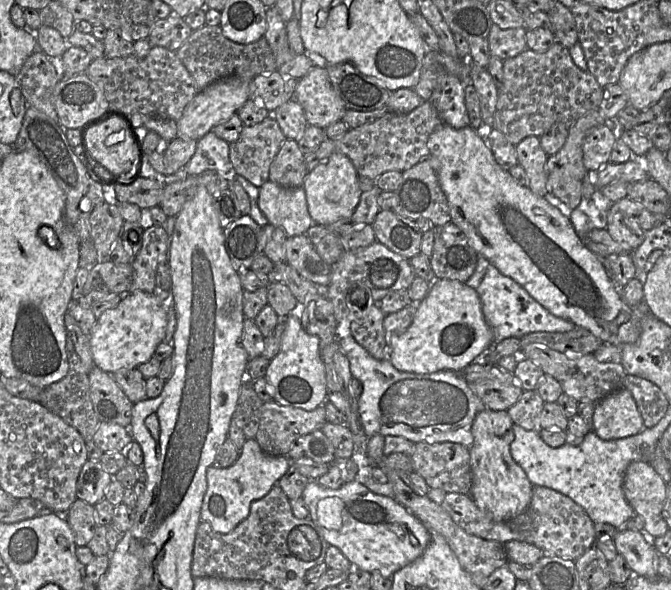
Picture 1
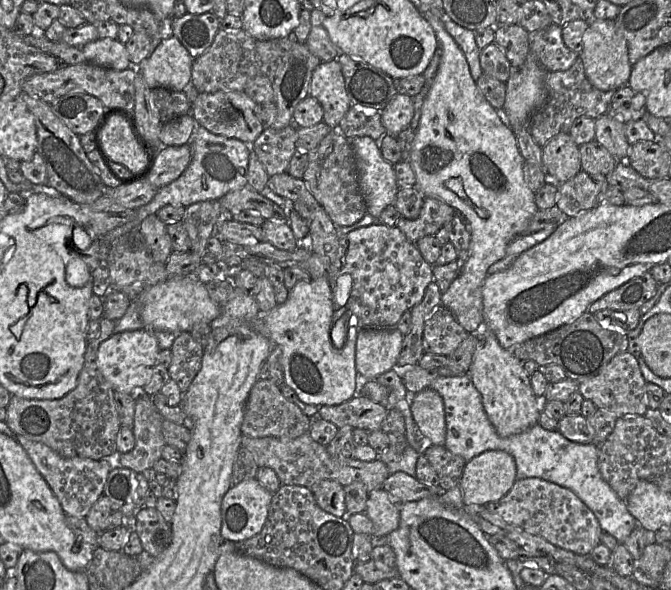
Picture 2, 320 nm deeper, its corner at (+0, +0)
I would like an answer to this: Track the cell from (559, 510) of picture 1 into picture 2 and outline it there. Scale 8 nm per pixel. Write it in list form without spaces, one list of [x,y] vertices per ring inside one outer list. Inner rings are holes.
[[[541,478],[516,479],[501,499],[485,504],[505,522],[579,555],[589,555],[601,543],[601,526],[594,513],[570,489]]]

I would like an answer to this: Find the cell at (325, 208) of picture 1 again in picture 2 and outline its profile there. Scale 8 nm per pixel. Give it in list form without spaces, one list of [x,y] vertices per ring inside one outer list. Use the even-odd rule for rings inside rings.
[[[367,136],[348,139],[354,151],[367,213],[379,219],[384,209],[394,203],[399,189],[394,165],[384,159],[374,139]]]

